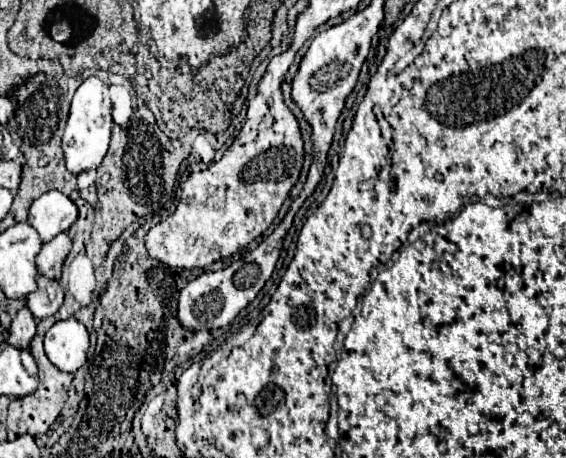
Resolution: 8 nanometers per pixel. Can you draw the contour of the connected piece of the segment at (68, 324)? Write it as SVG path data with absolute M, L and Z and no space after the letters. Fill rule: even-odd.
M74 317L56 321L44 337L44 351L52 365L64 373L76 373L86 363L88 331Z

